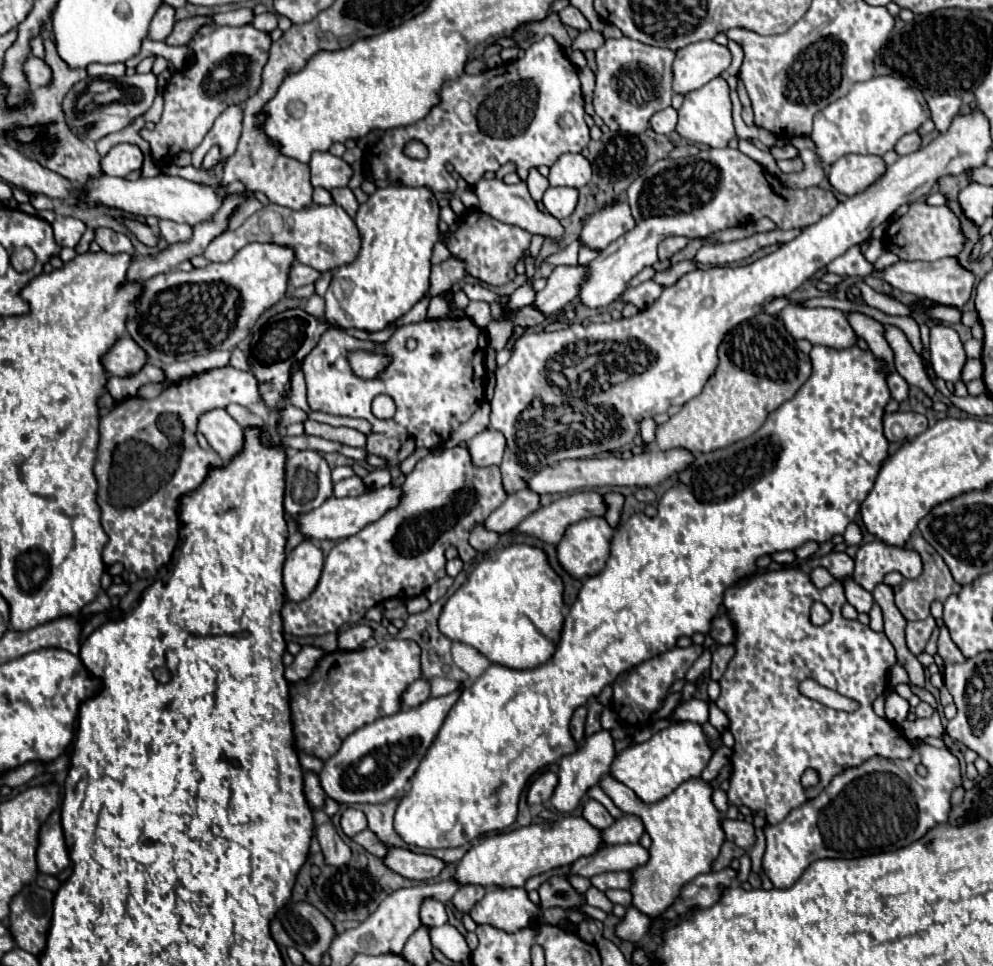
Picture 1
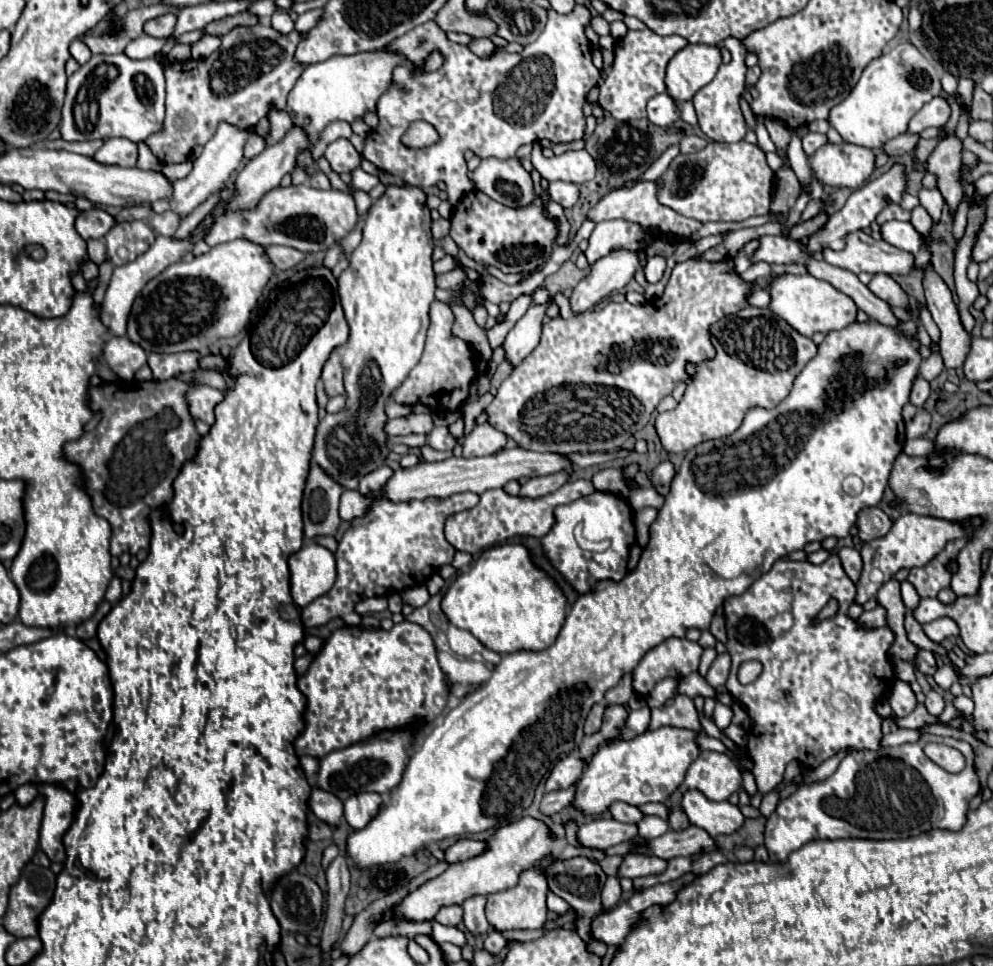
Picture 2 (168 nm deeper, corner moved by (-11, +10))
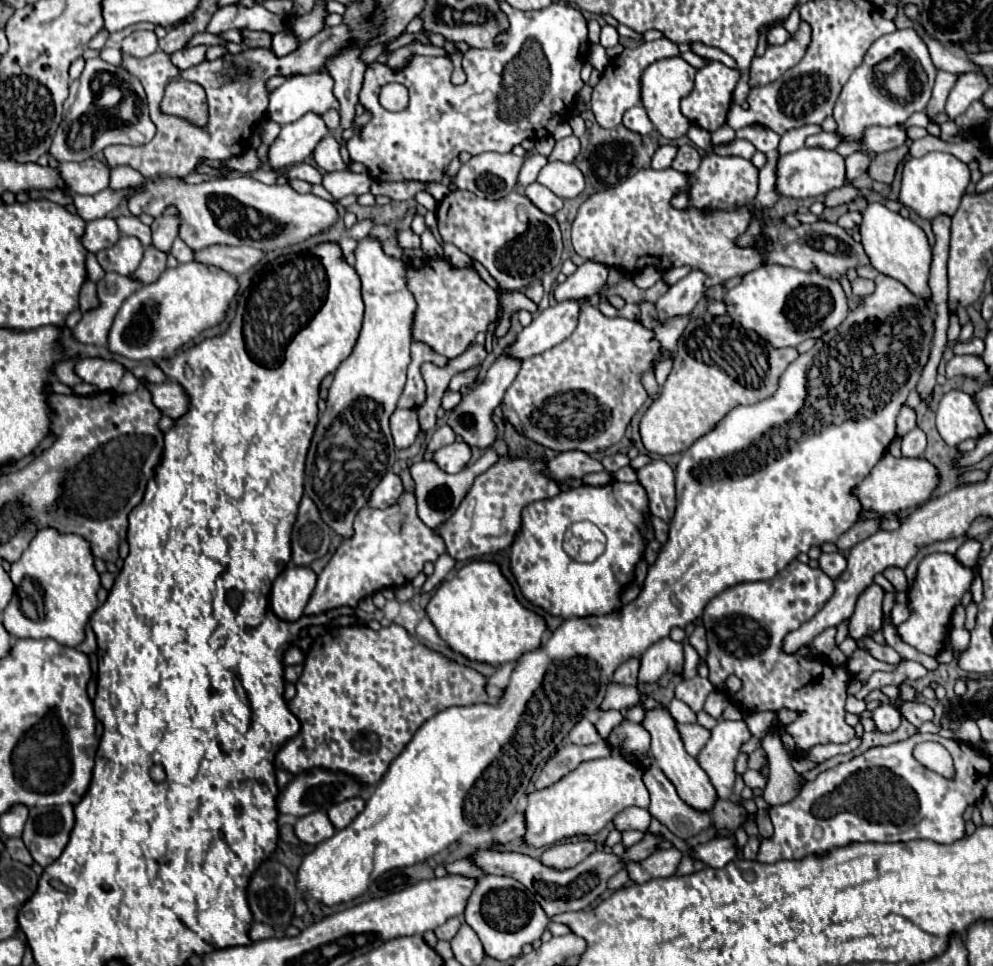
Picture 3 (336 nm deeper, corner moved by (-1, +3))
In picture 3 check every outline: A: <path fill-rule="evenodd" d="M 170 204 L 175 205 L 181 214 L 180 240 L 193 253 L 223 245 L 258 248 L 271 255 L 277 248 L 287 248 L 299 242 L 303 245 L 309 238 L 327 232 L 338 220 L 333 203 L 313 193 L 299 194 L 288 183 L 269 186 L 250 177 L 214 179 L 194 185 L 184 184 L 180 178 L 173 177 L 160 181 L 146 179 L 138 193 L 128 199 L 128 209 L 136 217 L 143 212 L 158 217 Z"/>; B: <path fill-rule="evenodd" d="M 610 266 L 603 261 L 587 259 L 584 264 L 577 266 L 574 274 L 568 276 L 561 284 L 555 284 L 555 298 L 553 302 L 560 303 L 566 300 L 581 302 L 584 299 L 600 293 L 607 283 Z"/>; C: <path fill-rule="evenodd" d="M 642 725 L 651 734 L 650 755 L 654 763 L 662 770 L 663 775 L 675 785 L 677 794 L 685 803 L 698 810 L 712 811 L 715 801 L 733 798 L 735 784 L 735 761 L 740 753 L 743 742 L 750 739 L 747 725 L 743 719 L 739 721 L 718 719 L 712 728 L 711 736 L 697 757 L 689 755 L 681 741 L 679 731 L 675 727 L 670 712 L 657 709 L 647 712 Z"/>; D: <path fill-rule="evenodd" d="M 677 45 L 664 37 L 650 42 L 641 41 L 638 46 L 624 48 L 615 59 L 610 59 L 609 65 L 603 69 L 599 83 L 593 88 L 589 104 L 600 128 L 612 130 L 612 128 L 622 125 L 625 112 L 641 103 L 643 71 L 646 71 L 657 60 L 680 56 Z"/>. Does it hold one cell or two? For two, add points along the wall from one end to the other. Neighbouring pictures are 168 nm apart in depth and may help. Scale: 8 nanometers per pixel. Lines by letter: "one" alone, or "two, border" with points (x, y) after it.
A: one
B: one
C: two, border (696, 757), (696, 762), (708, 778), (718, 798)
D: one

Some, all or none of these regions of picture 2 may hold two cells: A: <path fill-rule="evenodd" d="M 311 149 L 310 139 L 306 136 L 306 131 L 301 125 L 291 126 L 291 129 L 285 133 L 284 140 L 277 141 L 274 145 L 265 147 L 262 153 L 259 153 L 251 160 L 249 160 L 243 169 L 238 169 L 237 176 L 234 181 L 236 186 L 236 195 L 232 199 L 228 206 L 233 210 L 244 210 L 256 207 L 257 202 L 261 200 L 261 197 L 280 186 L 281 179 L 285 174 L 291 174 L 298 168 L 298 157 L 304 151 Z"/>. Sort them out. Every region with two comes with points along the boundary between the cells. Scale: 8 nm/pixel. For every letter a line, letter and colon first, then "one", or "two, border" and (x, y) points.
A: one

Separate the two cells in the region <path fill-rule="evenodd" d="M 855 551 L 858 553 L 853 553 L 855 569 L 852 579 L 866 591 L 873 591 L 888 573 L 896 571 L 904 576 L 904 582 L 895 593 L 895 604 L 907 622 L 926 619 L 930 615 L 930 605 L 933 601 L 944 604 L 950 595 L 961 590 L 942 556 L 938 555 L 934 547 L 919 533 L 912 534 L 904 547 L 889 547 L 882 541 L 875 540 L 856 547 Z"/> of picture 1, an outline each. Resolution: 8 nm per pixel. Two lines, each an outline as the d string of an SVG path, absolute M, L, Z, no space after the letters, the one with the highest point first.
M912 534L904 547L907 550L916 551L920 555L923 571L921 575L914 579L904 580L900 589L895 593L895 604L898 606L900 613L907 619L907 622L923 620L930 615L930 605L933 601L939 601L944 604L950 595L954 595L961 590L961 586L954 580L942 556L938 555L934 547L931 547L921 534Z
M875 540L856 547L853 553L855 569L853 581L866 591L873 591L878 583L891 572L898 572L905 580L921 575L923 563L920 555L905 547L889 547L882 541Z

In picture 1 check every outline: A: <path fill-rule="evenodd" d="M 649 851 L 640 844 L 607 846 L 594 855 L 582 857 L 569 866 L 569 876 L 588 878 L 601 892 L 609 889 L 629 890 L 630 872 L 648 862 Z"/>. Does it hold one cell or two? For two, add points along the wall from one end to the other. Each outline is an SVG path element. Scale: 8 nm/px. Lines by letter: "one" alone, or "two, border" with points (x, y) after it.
A: two, border (628, 872), (625, 870), (607, 870), (593, 874), (588, 879)

